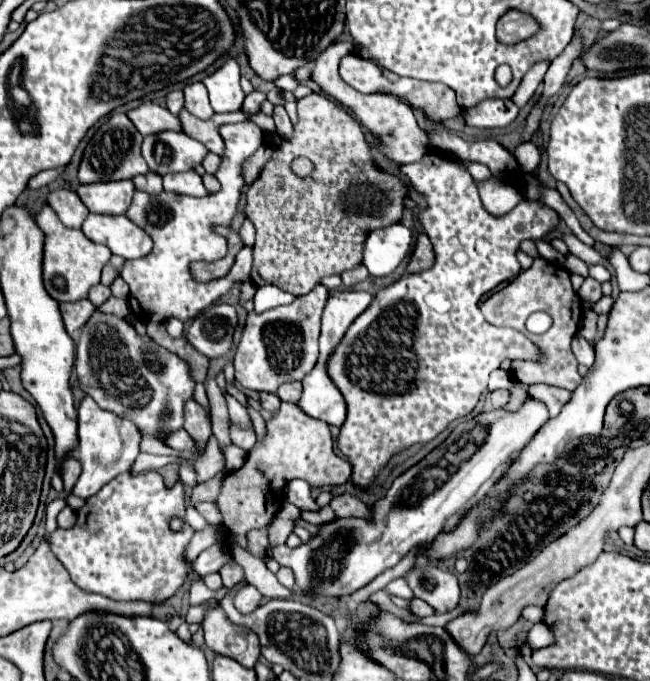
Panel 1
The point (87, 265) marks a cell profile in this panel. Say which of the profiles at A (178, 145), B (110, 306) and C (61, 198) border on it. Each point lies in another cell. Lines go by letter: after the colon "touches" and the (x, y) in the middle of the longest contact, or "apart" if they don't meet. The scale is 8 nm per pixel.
A: apart
B: apart
C: touches (60, 219)

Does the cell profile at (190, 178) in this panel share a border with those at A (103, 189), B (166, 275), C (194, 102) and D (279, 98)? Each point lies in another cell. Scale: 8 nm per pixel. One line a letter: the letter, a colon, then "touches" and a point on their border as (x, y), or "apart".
A: apart
B: touches (184, 194)
C: apart
D: apart

